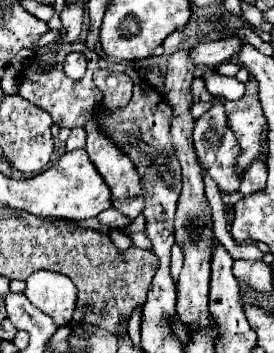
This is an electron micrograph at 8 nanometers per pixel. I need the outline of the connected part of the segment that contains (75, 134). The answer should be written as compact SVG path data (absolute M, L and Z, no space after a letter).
M75 128L71 130L71 136L67 138L67 150L77 150L77 148L85 148L85 130L83 128Z

